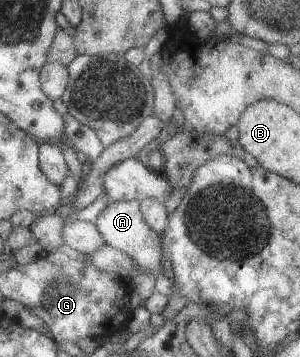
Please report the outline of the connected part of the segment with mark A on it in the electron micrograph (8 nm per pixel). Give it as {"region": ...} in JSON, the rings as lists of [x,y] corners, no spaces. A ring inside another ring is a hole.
{"region":[[[132,199],[129,201],[111,201],[108,206],[98,214],[95,220],[96,226],[105,236],[107,243],[114,248],[124,251],[130,258],[137,262],[147,272],[162,273],[162,248],[164,240],[159,232],[156,232],[143,215],[141,201]]]}

